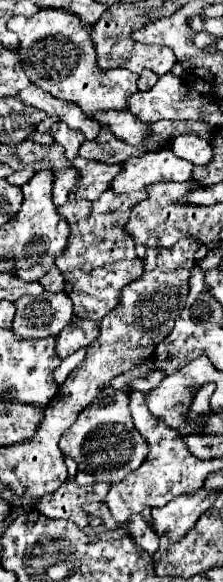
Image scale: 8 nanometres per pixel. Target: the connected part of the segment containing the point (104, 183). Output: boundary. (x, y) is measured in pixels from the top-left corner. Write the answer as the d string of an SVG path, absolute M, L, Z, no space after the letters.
M76 157L72 165L80 169L82 179L78 181L76 189L70 193L70 199L88 199L88 201L96 201L110 187L112 179L122 169L122 165L108 165L100 161L96 163L82 157Z

